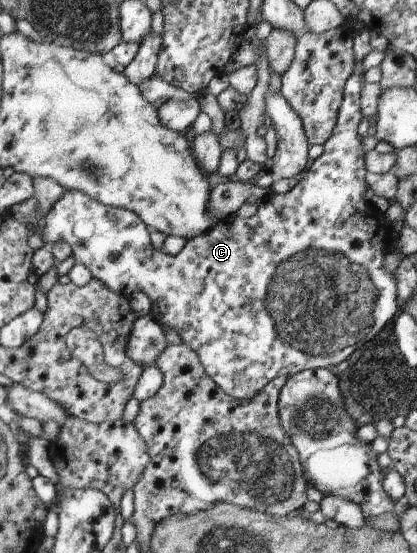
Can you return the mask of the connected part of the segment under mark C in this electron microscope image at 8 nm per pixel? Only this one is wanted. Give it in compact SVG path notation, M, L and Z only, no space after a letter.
M365 27L357 32L355 40L356 70L349 78L347 87L344 89L344 102L339 112L339 120L336 122L335 132L325 142L323 154L314 160L309 170L304 171L299 177L299 182L293 190L286 193L273 193L267 198L259 200L257 213L251 217L229 217L222 219L220 224L207 233L200 234L186 241L185 246L179 254L170 255L162 249L153 249L149 234L151 230L140 215L132 210L123 209L114 206L107 206L105 203L85 194L83 190L65 190L61 200L57 200L45 218L41 218L38 229L41 232L44 244L53 246L55 242L67 242L72 250L73 258L77 264L83 264L91 272L92 276L105 284L111 292L124 294L130 297L134 292L144 292L151 300L151 316L162 326L169 326L171 330L179 330L181 341L187 343L200 356L207 373L217 382L221 390L226 391L233 398L249 400L256 396L260 390L263 390L269 382L277 377L288 375L295 376L305 369L321 369L327 366L335 366L343 360L348 360L351 353L355 352L359 346L365 342L373 340L381 328L391 322L391 316L395 316L399 304L397 304L397 281L396 274L391 274L385 264L385 252L387 248L393 246L389 242L390 224L386 220L377 224L377 207L371 206L365 202L365 162L363 162L363 144L359 138L359 122L361 122L361 104L359 104L359 92L364 88L365 72L363 71L363 59L371 52L370 45L371 30Z

